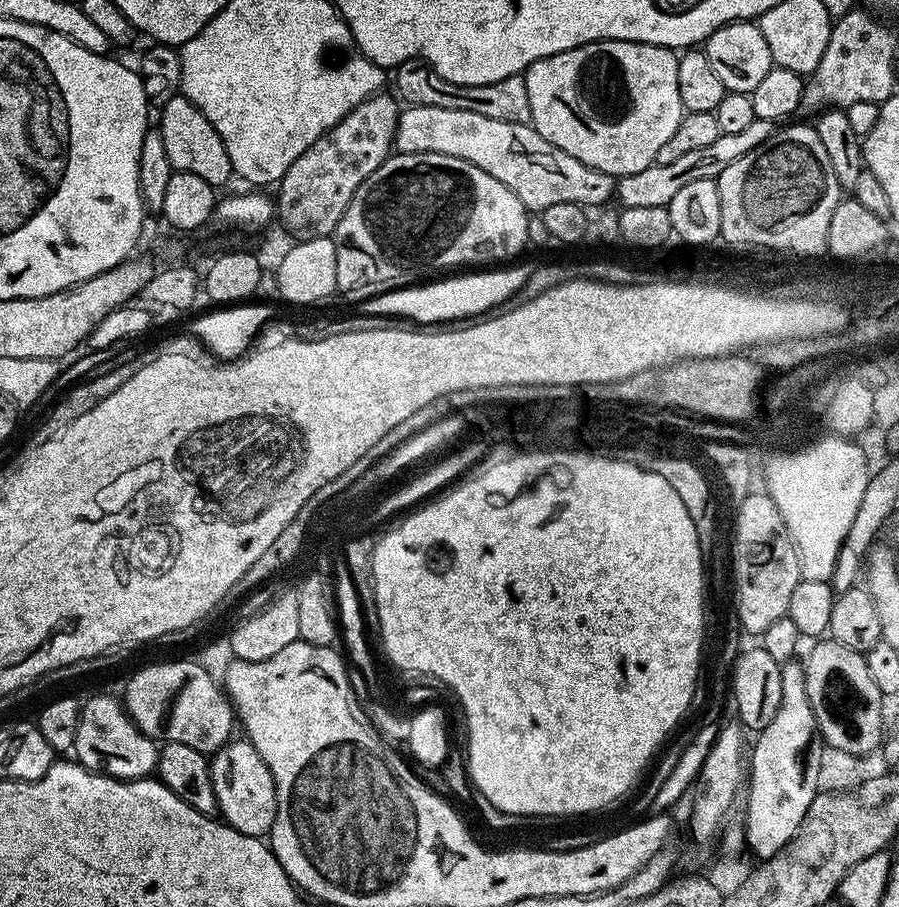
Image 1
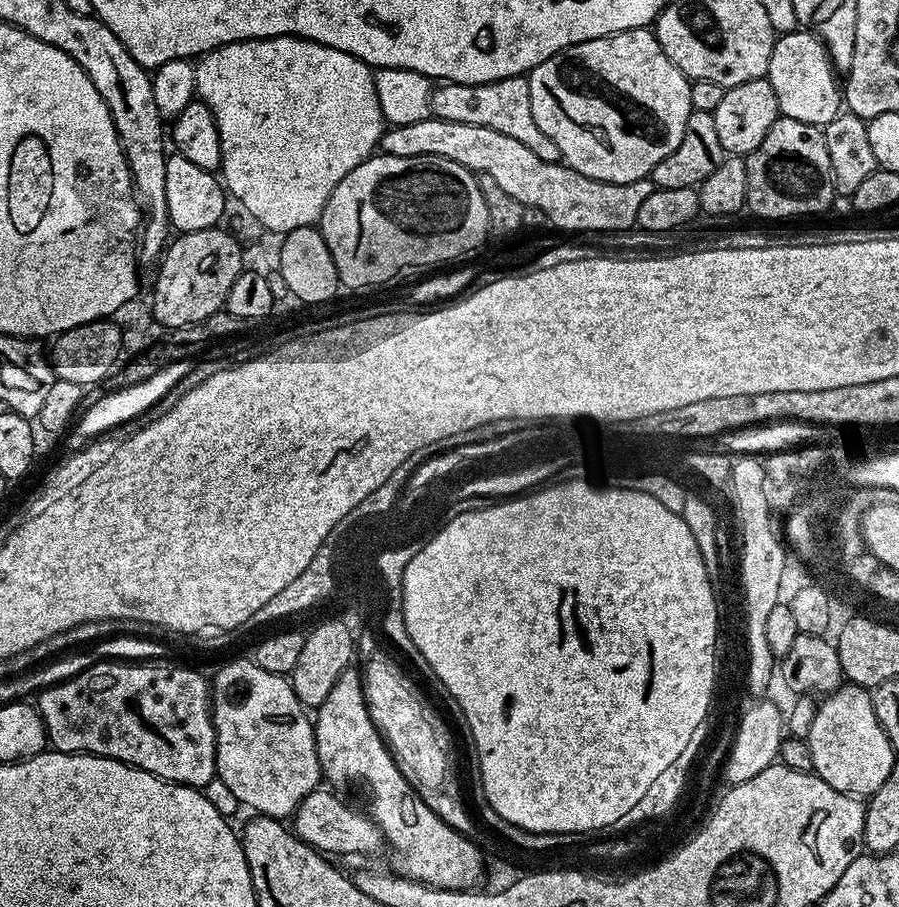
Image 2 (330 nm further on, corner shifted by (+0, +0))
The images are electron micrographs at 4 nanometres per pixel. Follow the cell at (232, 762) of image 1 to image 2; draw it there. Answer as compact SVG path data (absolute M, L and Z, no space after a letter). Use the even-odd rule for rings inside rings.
M327 787L315 788L296 807L294 813L294 831L296 836L306 842L311 848L321 854L332 856L364 856L367 852L376 852L385 843L380 827L372 820L371 816L351 808L344 800L339 800ZM329 852L329 853L328 853ZM332 855L332 856L331 856Z

